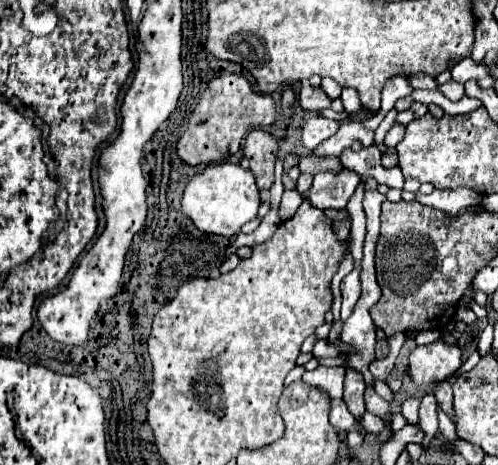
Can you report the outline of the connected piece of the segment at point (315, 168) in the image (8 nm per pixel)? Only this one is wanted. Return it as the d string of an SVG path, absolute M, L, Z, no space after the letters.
M305 156L301 162L299 162L299 170L301 174L319 174L319 172L333 172L333 174L339 174L343 172L345 168L341 166L341 160L331 156L331 158L315 158L315 156Z

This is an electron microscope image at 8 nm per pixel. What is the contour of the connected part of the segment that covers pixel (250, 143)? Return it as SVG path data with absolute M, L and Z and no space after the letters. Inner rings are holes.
M253 128L245 138L243 154L249 158L249 168L257 178L261 190L269 190L273 184L273 166L277 160L277 140L273 134L261 128Z

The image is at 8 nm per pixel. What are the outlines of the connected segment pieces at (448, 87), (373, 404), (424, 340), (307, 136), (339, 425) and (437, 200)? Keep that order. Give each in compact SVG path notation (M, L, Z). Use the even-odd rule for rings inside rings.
M451 80L439 86L440 92L451 101L458 101L465 95L464 85Z
M371 388L365 390L365 402L367 402L367 410L369 410L369 412L373 412L373 414L377 414L377 416L381 416L381 418L387 418L387 420L391 422L391 418L393 418L391 404L385 402L385 400L381 400Z
M425 330L418 332L415 340L415 343L420 345L429 344L438 340L441 337L441 332L439 330Z
M313 116L305 122L303 126L303 146L307 150L315 150L323 140L331 138L337 130L339 130L341 122L339 120L329 120L329 118L323 118L323 116Z
M331 400L331 414L329 414L329 420L331 424L337 428L337 430L343 430L343 432L349 432L349 430L357 430L359 434L367 436L369 432L347 412L347 406L343 400Z
M457 188L457 190L433 190L429 196L423 196L417 192L417 200L421 204L433 206L437 210L443 210L445 214L453 216L463 210L467 210L473 202L481 202L481 194L469 190L469 188Z

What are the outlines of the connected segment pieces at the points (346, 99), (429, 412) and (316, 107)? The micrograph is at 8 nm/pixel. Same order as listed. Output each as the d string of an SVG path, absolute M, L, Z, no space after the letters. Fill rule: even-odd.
M343 88L341 100L343 100L343 106L345 106L347 112L357 112L357 110L361 108L361 100L359 100L359 96L357 96L357 90Z
M427 394L421 399L418 412L420 426L425 432L425 438L421 443L424 449L431 447L432 439L439 431L437 407L438 402L433 394Z
M307 80L303 82L301 90L299 90L299 106L303 110L313 110L313 112L319 112L323 108L329 108L331 106L331 98L325 94L325 90L319 86L319 88L313 88Z

